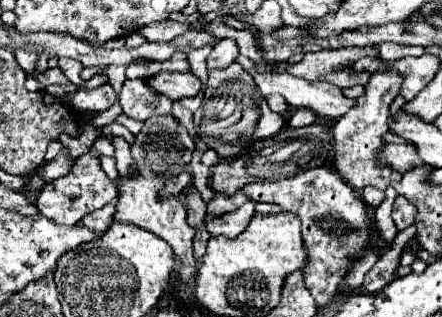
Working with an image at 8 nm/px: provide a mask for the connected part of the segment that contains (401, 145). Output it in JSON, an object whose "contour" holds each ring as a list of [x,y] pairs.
{"contour":[[[391,132],[385,134],[385,152],[381,152],[381,160],[385,160],[385,164],[391,164],[397,172],[409,172],[417,166],[423,166],[417,148],[405,138]]]}

